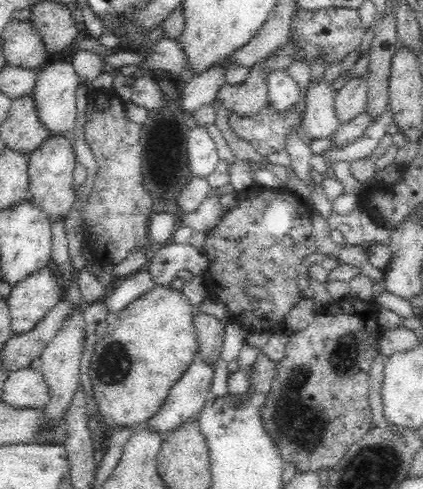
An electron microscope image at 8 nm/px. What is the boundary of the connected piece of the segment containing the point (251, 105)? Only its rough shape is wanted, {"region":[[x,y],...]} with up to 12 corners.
{"region":[[265,64],[248,68],[240,83],[222,83],[217,97],[229,113],[251,116],[268,103]]}

